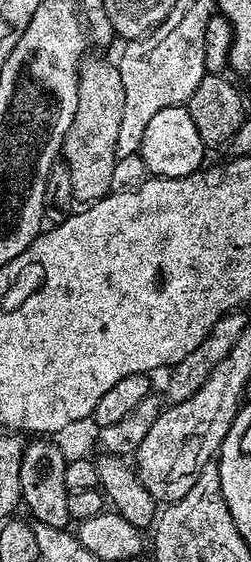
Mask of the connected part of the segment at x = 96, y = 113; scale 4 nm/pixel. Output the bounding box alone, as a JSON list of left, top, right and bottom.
[60,57,124,203]

